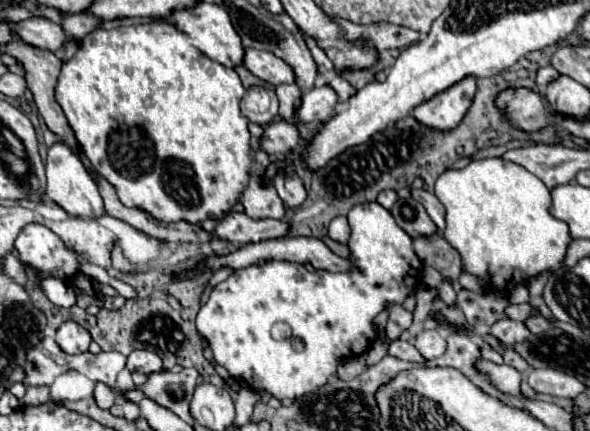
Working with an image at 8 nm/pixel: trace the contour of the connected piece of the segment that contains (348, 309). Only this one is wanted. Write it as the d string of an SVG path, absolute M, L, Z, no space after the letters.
M366 202L366 204L358 204L350 210L348 214L348 224L350 224L350 230L352 230L352 236L350 236L350 260L354 262L354 270L348 270L346 274L334 274L334 272L322 272L322 270L314 270L314 272L308 272L302 264L292 264L292 262L280 262L280 260L268 260L264 264L252 264L248 268L242 268L242 270L236 270L230 278L226 278L222 284L218 284L210 296L206 298L206 302L200 306L200 312L196 316L196 326L198 326L198 332L208 340L212 352L214 352L214 360L216 364L224 366L230 376L234 380L238 380L242 386L246 388L256 388L256 392L260 394L270 394L278 400L284 400L284 398L300 398L304 394L310 394L310 392L316 392L320 386L324 386L328 382L330 376L336 374L336 368L338 368L338 362L340 360L346 360L346 358L356 358L360 354L364 354L370 344L376 340L376 330L374 330L374 318L378 316L378 312L384 310L386 302L404 302L406 296L408 296L408 286L412 284L418 284L418 278L422 276L422 262L418 260L414 248L412 248L412 238L394 222L392 214L382 208L378 202Z

